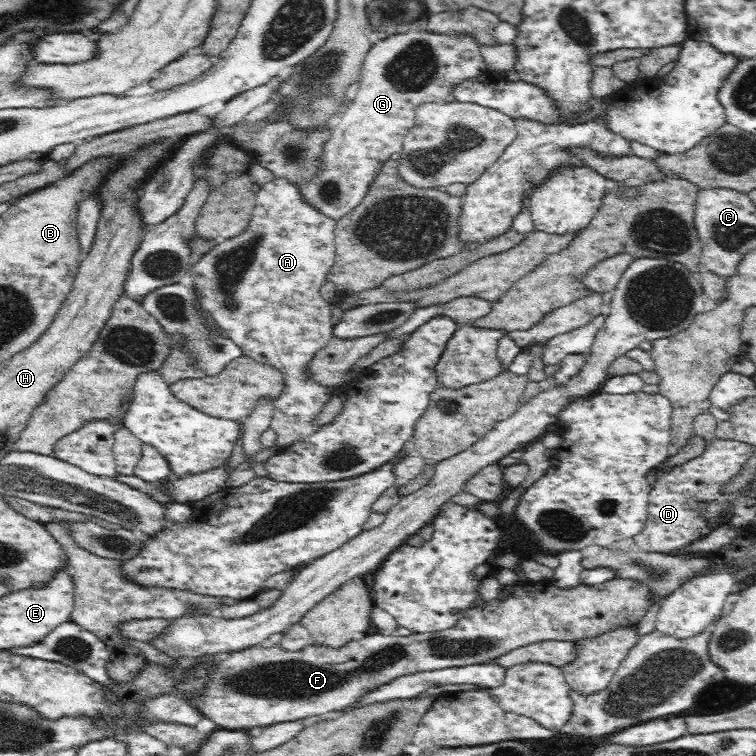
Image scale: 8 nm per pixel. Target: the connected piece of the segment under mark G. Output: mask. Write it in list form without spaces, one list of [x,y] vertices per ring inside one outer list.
[[[409,31],[405,34],[390,35],[371,45],[366,53],[358,88],[352,97],[352,104],[344,108],[340,123],[328,132],[322,146],[320,158],[316,161],[318,170],[296,184],[300,197],[325,217],[337,221],[356,208],[370,184],[378,175],[382,160],[388,160],[394,152],[402,150],[402,138],[415,124],[414,108],[428,102],[453,100],[451,86],[466,78],[477,78],[486,73],[484,59],[478,50],[479,43],[474,35],[450,35],[440,33]]]

